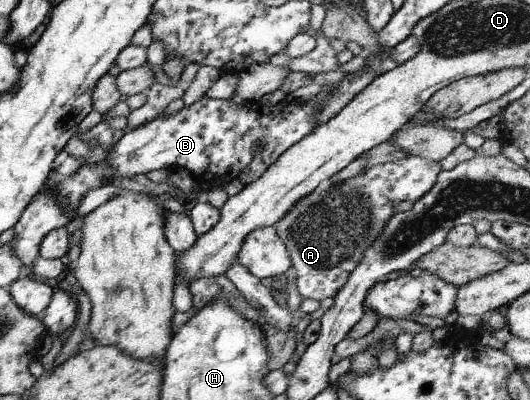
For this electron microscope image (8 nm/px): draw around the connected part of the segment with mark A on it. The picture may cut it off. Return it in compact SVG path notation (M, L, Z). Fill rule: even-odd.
M409 155L396 162L376 164L366 168L363 174L357 174L336 184L330 185L328 180L322 181L307 196L297 200L291 206L291 210L287 210L283 217L279 218L275 234L289 254L290 266L294 269L295 287L301 298L321 301L335 296L339 288L345 284L349 272L361 260L365 248L377 238L377 234L382 234L385 222L389 222L389 218L395 214L394 203L413 202L422 198L423 194L431 190L440 171L437 162Z

